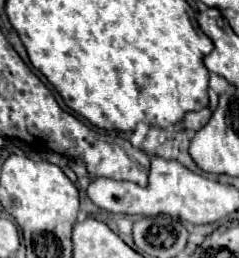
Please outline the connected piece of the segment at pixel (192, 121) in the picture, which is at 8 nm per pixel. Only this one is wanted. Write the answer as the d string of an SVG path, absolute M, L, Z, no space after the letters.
M203 108L199 112L187 114L183 118L183 126L185 126L185 130L199 130L199 128L203 128L209 122L209 118L211 118L211 110L209 108Z

